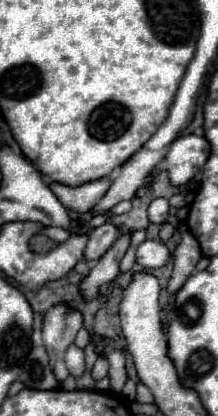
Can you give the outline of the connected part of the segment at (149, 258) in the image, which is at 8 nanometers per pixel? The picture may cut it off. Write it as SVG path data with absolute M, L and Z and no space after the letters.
M146 239L144 243L140 243L136 247L136 263L148 267L148 269L156 269L166 265L166 261L170 259L170 251L166 249L164 243L156 243Z

